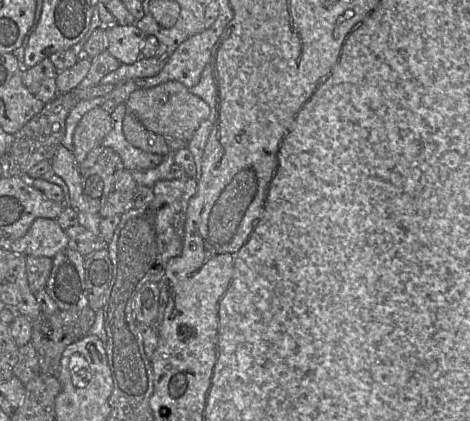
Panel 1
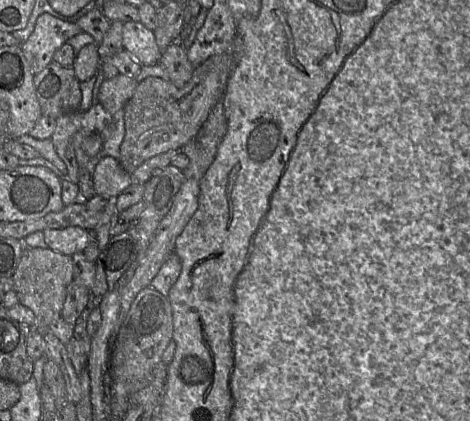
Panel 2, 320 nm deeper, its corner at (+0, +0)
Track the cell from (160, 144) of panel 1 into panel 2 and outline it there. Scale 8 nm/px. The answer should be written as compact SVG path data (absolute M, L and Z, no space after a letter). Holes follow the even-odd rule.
M231 52L213 55L194 69L191 79L182 87L176 87L170 80L147 77L136 86L133 96L124 107L125 137L120 147L119 162L132 174L145 161L169 150L184 147L193 139L207 120L216 104L222 101L233 65Z

